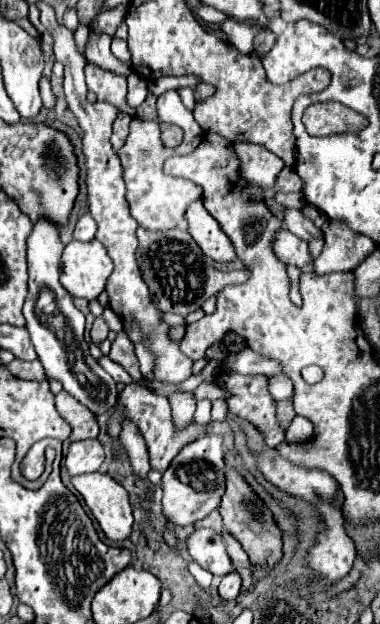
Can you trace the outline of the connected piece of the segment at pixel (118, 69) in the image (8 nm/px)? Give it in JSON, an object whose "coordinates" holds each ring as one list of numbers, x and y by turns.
{"coordinates":[[90,34,90,44,86,46,86,60,98,64,104,70,112,70,114,74,128,78,128,74,132,74,132,68,110,52,110,42,112,38,104,34]]}

